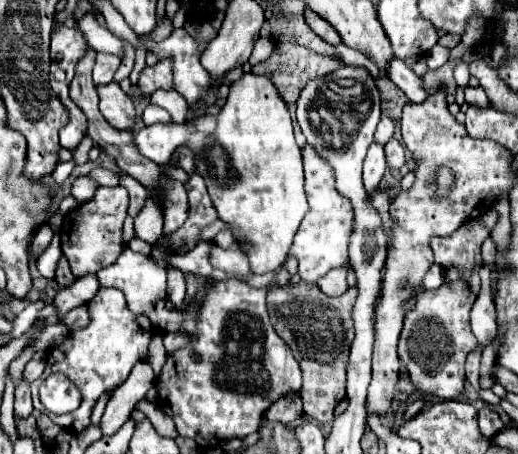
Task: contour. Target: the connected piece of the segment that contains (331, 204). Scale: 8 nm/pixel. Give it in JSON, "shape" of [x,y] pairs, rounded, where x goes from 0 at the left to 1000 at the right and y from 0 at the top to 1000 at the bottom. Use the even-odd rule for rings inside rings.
{"shape":[[[589,322],[585,330],[585,357],[589,357],[589,423],[597,441],[597,467],[589,471],[581,502],[569,520],[562,564],[577,573],[577,608],[589,621],[612,621],[620,608],[627,608],[643,590],[658,590],[670,581],[670,524],[678,511],[678,449],[670,436],[658,436],[658,427],[647,419],[647,392],[639,383],[639,370],[631,357],[612,348],[608,330]]]}

